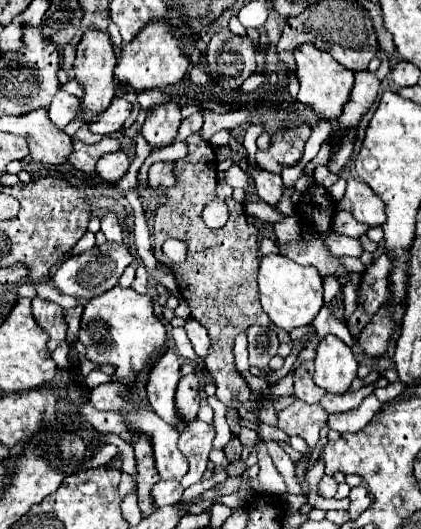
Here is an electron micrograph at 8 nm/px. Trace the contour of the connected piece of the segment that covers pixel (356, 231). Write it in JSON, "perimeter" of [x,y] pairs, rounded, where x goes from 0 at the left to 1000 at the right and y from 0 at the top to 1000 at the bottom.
{"perimeter":[[[810,395],[810,399],[800,399],[800,403],[796,403],[796,437],[800,437],[800,440],[815,440],[815,444],[829,444],[829,448],[843,448],[843,452],[853,452],[862,440],[872,440],[872,437],[876,437],[876,429],[872,429],[872,425],[857,425],[853,418],[843,418],[843,414],[834,410],[834,403],[829,403],[829,399]]]}

